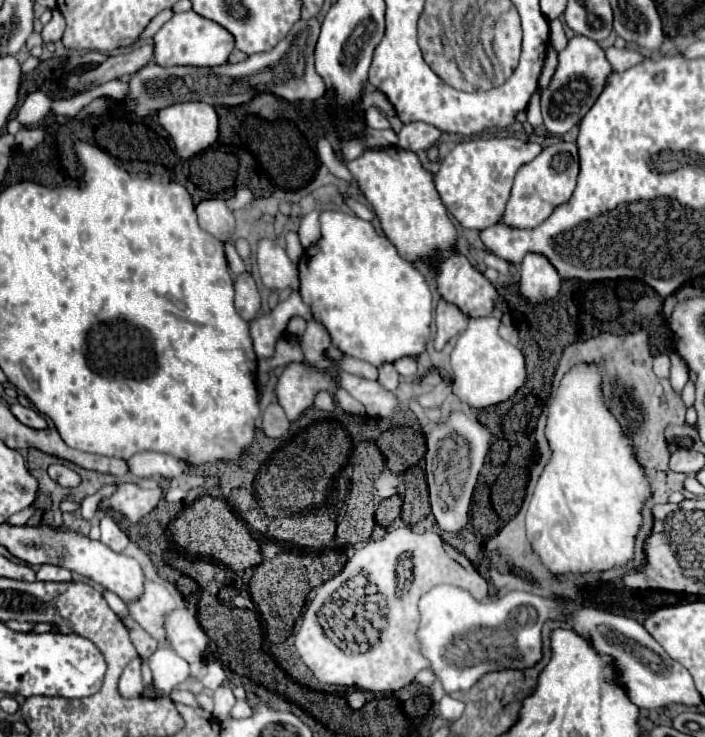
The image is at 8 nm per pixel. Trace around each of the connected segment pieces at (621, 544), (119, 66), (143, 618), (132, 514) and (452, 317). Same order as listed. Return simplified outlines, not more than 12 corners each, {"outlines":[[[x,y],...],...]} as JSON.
{"outlines":[[[576,365],[526,531],[554,573],[632,559],[650,495],[634,447]],[[154,45],[110,55],[102,65],[68,79],[74,93],[136,73],[154,59]],[[160,583],[126,603],[128,615],[162,645],[162,623],[176,603]],[[118,483],[106,509],[120,511],[138,523],[158,505],[160,487],[140,489]],[[452,303],[436,307],[436,349],[468,327]]]}

